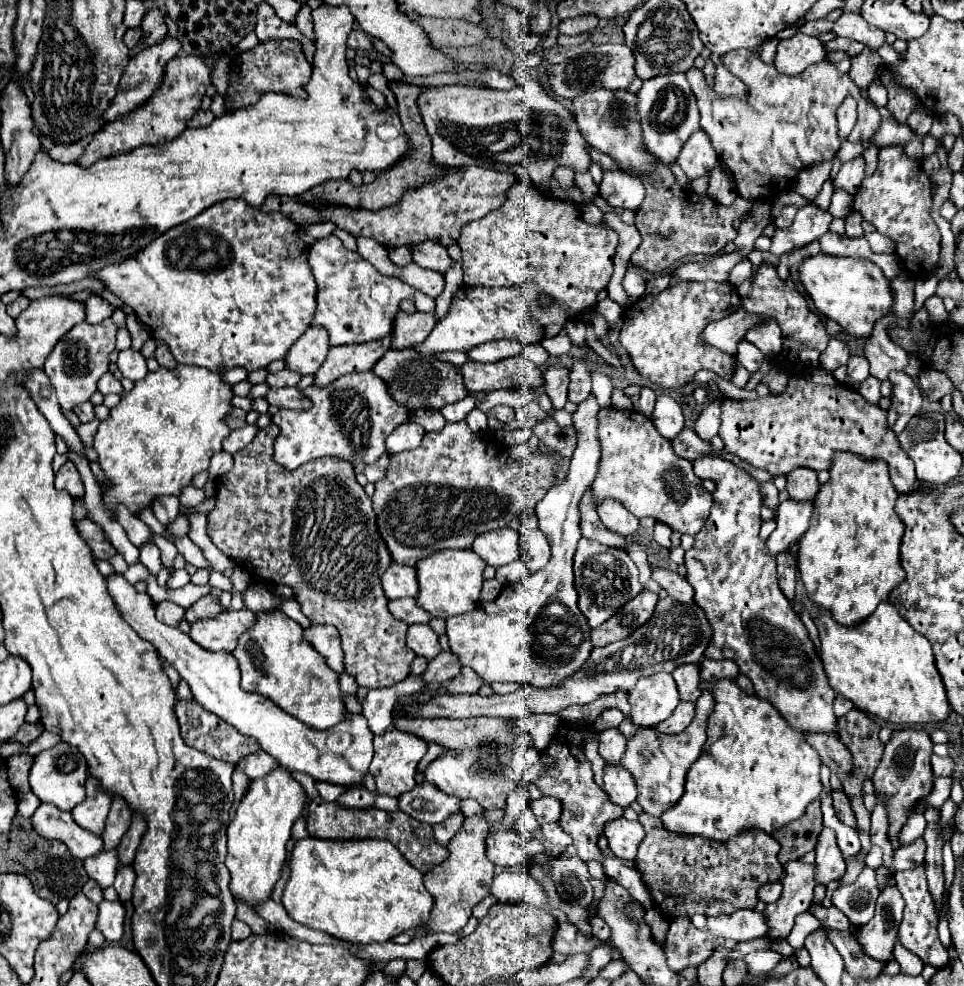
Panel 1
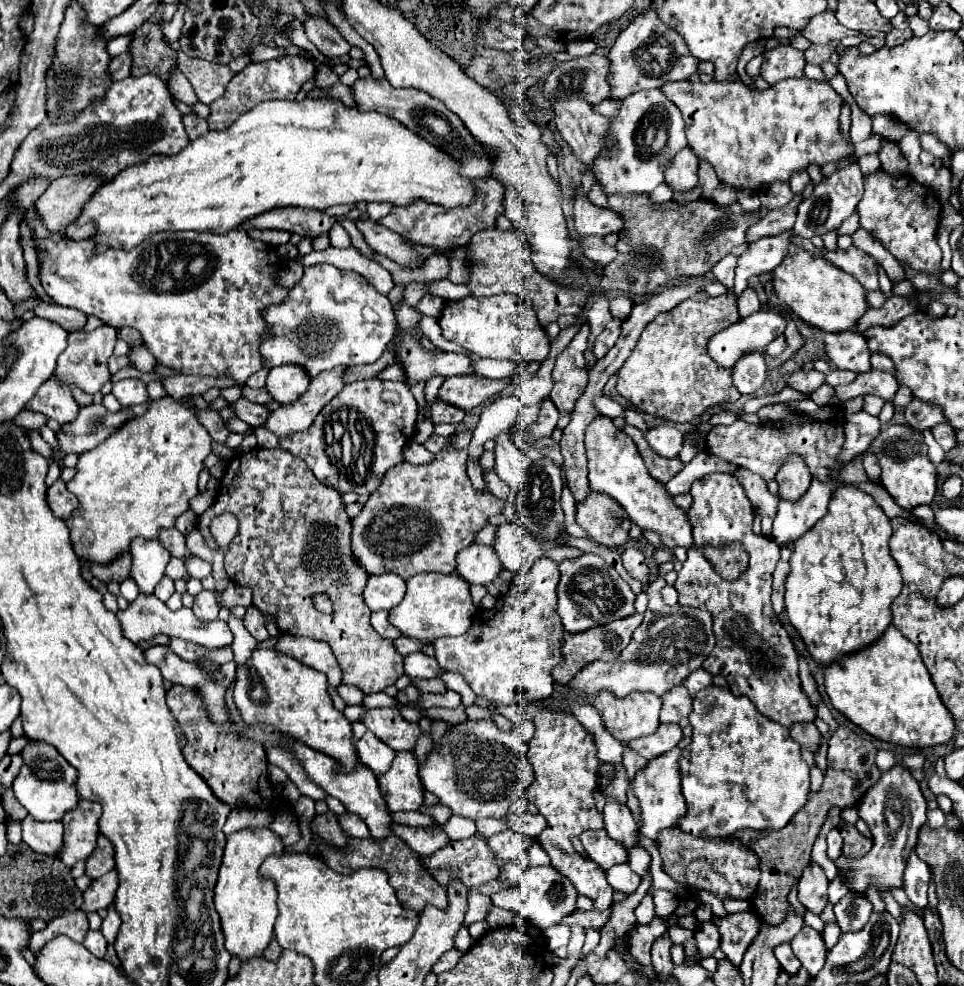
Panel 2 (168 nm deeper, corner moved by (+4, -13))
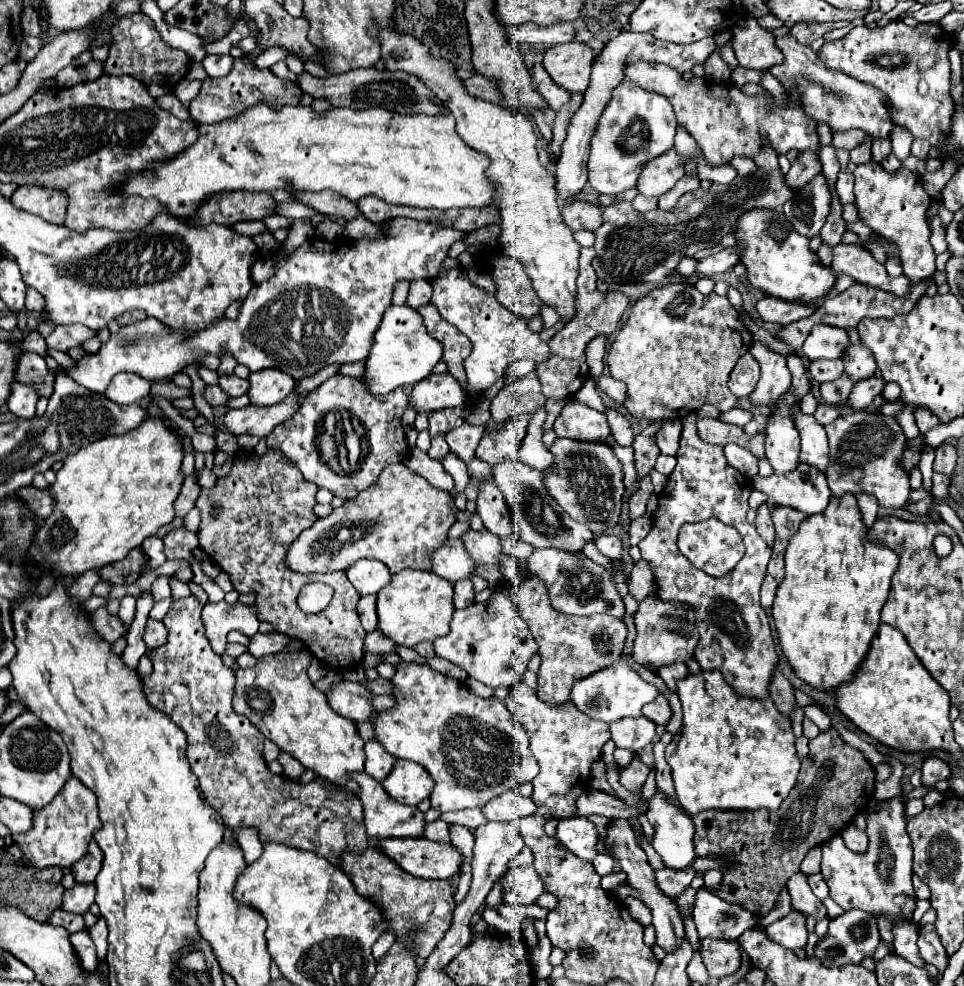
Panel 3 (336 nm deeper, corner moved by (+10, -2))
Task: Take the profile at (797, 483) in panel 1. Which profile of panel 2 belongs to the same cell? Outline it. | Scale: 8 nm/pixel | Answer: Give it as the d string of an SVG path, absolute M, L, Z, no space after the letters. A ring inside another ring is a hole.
M788 456L776 474L776 482L780 484L780 496L788 500L798 500L808 490L810 480L812 476L808 472L808 466L800 456Z

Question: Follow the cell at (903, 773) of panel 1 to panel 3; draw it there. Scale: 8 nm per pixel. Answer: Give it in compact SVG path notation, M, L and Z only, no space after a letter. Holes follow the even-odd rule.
M904 795L878 801L878 811L864 811L866 833L870 845L866 853L854 853L845 846L840 834L834 835L822 845L822 875L830 887L830 897L844 909L862 909L874 915L886 913L892 921L898 917L910 917L914 911L912 889L912 841L906 833Z

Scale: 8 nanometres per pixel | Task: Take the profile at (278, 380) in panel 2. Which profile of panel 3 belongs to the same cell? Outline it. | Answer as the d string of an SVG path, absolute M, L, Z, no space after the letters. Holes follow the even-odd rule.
M262 369L262 371L256 371L256 373L250 373L248 381L252 383L250 385L250 391L248 391L248 397L254 405L274 405L274 403L280 403L284 397L288 397L292 391L294 391L294 377L290 377L288 373L282 373L280 369Z

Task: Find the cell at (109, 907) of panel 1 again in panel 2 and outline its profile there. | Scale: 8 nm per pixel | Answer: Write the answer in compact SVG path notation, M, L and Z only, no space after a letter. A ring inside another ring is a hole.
M90 930L88 934L86 934L86 938L84 938L84 942L82 942L96 958L104 958L104 954L106 954L106 940L104 940L104 936L100 936L100 932L94 932L94 930Z

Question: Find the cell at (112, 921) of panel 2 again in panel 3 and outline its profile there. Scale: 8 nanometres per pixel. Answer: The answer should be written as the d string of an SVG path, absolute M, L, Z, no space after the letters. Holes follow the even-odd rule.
M100 917L96 921L94 927L90 927L90 935L94 939L96 951L98 951L98 959L106 957L106 949L108 949L108 929L106 929L106 921Z

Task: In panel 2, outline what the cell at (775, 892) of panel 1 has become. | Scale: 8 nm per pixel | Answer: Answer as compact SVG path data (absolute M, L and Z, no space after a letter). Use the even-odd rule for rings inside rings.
M724 898L724 900L722 900L722 904L724 904L724 910L726 910L726 912L730 912L730 914L734 914L734 912L746 912L746 910L750 910L750 904L748 904L748 900Z

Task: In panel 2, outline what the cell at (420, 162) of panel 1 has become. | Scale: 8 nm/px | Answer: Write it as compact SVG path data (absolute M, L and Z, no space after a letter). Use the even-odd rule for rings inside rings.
M274 208L268 212L262 212L260 216L254 216L252 220L246 220L240 224L242 230L250 228L274 228L274 230L286 230L298 236L316 238L320 234L326 234L336 218L326 216L322 210L306 210L306 208Z

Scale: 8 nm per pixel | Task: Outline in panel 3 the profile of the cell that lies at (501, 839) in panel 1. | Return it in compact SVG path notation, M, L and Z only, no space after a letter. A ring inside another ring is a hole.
M426 837L380 839L378 847L398 861L406 873L422 879L450 879L460 873L464 861L462 853L450 841L438 843Z

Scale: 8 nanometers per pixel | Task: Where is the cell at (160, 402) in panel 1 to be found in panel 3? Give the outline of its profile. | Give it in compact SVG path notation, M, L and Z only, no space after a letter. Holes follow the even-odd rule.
M148 415L146 421L138 429L122 437L104 437L102 441L94 441L74 453L74 457L66 457L62 469L56 473L56 483L50 487L50 493L56 499L56 509L68 523L68 529L60 529L62 543L50 547L30 547L30 555L34 561L46 565L54 573L62 575L80 575L88 569L100 569L108 563L120 561L128 555L130 549L140 547L142 541L154 535L160 527L174 521L174 501L184 483L182 475L182 459L184 459L184 439L174 433L164 417Z

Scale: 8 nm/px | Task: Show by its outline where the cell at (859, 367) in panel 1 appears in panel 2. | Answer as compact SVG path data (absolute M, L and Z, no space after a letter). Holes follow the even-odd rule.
M834 368L830 374L826 374L826 384L832 386L832 388L836 388L836 386L840 386L840 384L850 384L854 378L856 378L854 372Z

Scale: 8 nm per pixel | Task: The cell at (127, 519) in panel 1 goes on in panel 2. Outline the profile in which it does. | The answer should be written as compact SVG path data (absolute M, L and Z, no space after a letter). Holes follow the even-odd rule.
M136 538L130 548L132 554L132 578L138 584L138 590L146 596L154 594L156 584L164 576L164 568L170 560L170 554L158 540Z

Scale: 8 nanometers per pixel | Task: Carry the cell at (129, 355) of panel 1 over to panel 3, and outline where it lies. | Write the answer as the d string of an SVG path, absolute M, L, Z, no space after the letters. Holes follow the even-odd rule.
M118 373L110 381L104 395L110 401L118 401L118 405L130 405L130 403L138 403L148 393L150 393L150 381L138 377L136 373Z

